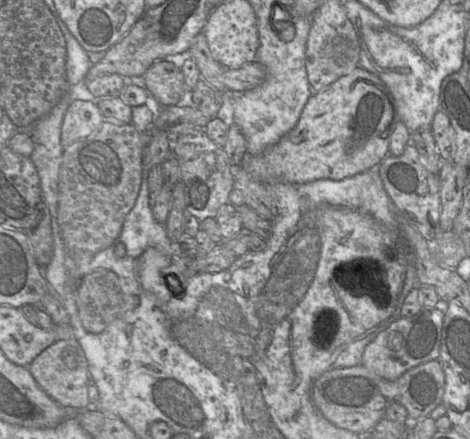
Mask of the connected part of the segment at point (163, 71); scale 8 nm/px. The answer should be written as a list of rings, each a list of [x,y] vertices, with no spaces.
[[[157,60],[142,75],[151,100],[161,106],[183,104],[187,100],[183,74],[172,62]]]

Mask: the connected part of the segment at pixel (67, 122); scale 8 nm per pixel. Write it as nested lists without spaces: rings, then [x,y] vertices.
[[[73,100],[65,111],[61,126],[63,148],[92,134],[103,122],[97,104],[89,101]]]

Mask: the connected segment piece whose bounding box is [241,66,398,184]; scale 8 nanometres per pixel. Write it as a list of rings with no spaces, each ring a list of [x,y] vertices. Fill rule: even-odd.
[[[358,66],[319,92],[313,92],[296,126],[259,155],[246,152],[241,167],[264,183],[343,180],[377,166],[388,154],[397,118],[396,102],[385,84]]]

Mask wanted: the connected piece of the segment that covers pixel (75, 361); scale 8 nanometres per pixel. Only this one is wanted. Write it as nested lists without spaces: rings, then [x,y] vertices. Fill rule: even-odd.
[[[75,338],[59,340],[44,349],[28,366],[39,387],[66,410],[82,410],[90,406],[90,375],[84,351]]]

